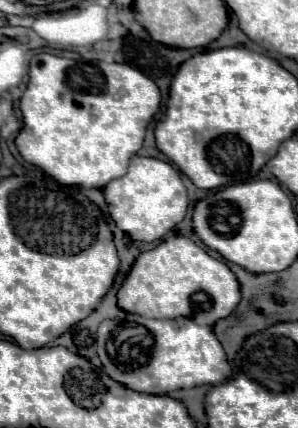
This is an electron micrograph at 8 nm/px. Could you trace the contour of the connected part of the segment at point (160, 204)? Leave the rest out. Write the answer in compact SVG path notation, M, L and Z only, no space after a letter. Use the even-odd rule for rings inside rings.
M133 156L129 172L123 178L111 180L103 188L103 194L117 228L129 234L131 240L139 242L153 242L163 238L175 224L183 220L187 212L187 190L181 182L179 170L157 158Z

